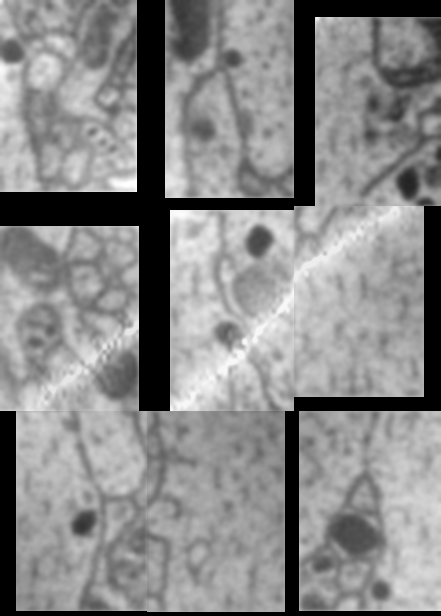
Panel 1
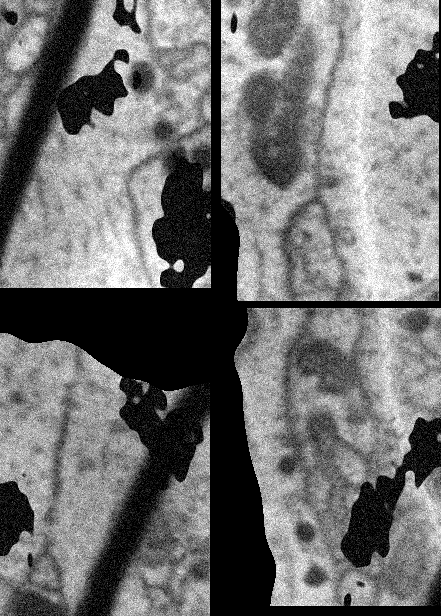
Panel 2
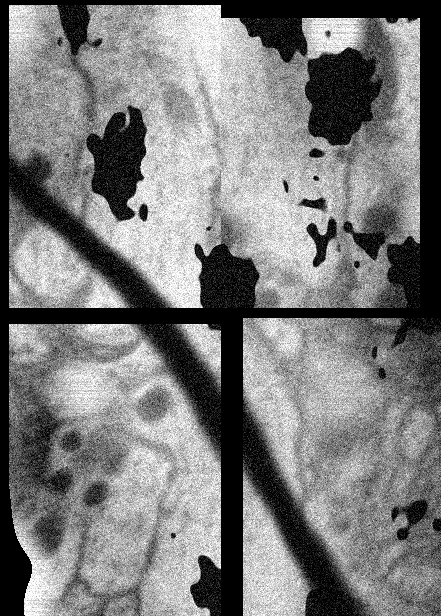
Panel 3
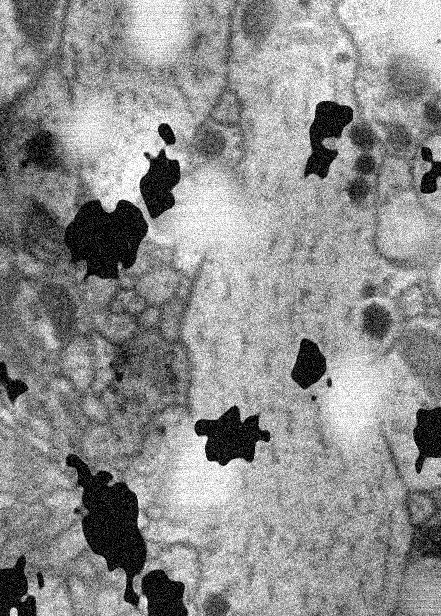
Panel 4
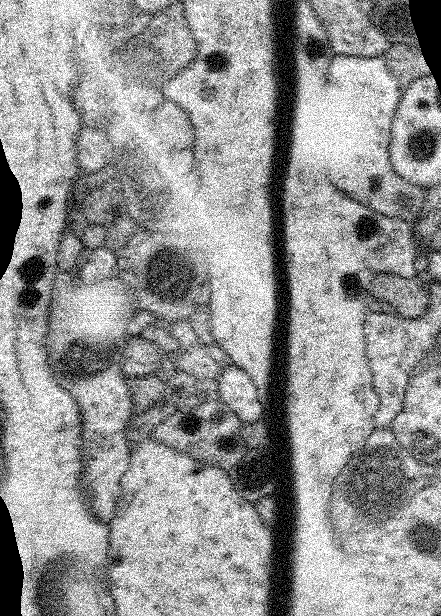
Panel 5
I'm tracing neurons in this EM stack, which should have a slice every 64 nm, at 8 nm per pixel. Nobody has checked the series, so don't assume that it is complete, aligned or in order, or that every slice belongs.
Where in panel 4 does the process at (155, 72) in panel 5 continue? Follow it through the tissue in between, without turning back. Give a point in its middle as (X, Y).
(181, 562)

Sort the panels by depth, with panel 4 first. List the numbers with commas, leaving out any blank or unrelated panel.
4, 3, 1, 2, 5

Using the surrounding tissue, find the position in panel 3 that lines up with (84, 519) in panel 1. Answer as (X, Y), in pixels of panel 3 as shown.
(162, 610)

